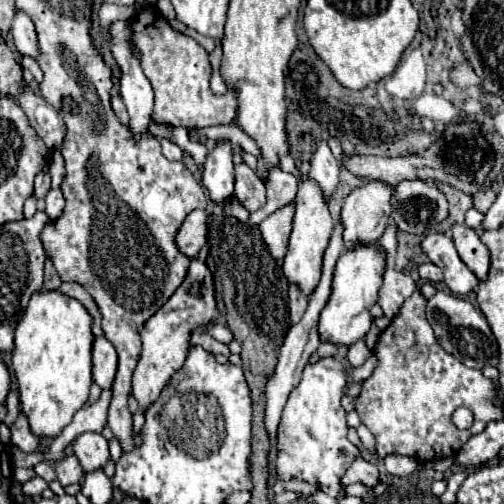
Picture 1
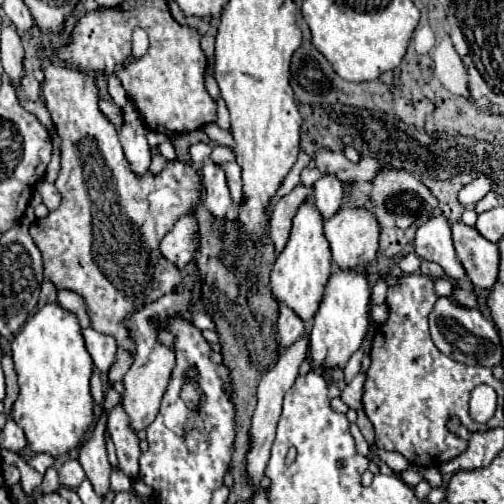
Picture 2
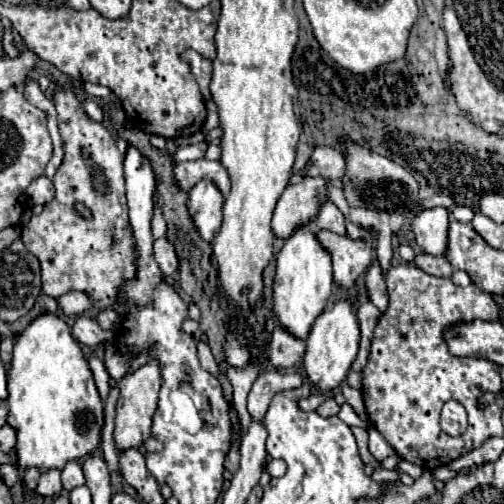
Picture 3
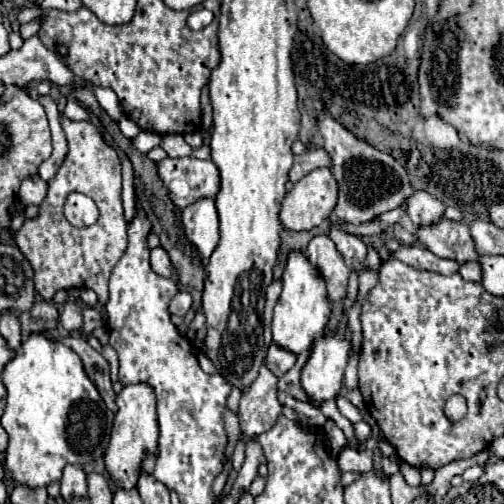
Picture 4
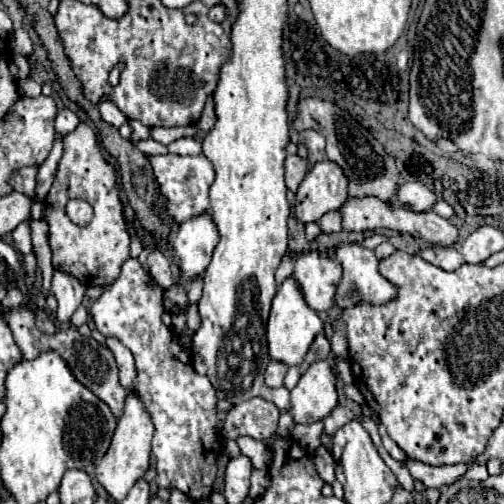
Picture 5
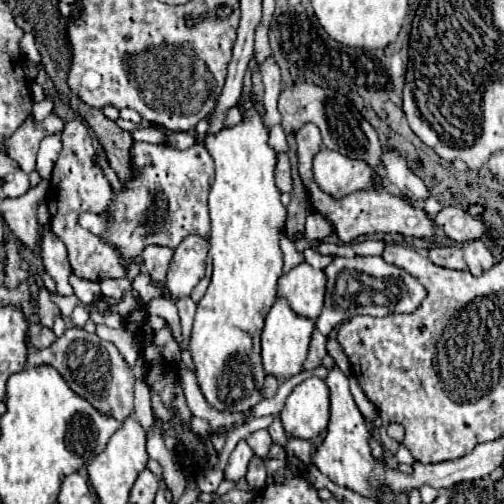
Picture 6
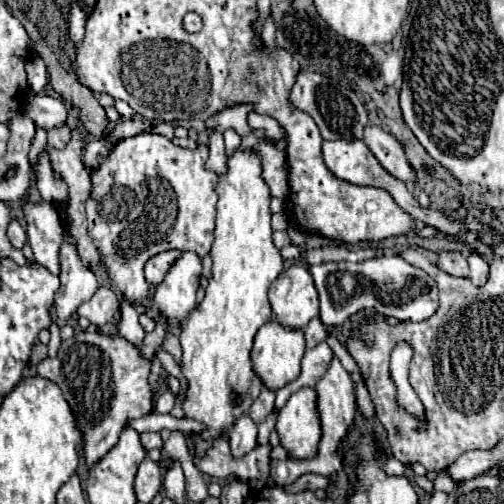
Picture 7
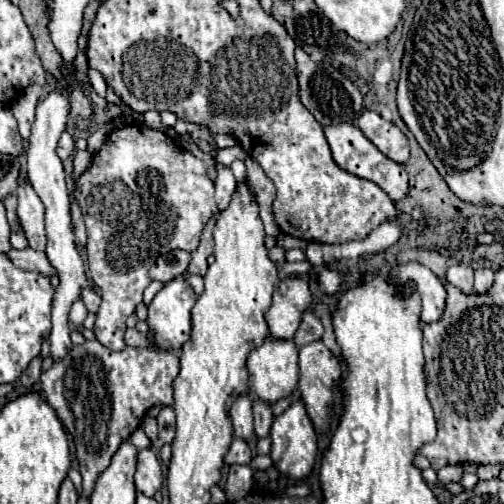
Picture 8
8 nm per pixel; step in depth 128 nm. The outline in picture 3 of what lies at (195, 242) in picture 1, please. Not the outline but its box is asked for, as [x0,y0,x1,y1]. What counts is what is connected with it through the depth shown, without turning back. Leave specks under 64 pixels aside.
[153,238,178,276]

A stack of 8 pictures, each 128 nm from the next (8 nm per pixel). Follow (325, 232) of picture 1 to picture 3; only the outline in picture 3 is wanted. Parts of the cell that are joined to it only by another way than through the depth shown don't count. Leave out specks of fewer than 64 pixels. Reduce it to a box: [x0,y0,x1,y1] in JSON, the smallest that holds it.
[272,226,332,340]

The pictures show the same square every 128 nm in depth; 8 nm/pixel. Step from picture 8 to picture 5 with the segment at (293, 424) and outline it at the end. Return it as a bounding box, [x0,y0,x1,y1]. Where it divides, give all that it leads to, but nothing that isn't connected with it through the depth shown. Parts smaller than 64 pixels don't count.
[290,360,338,422]

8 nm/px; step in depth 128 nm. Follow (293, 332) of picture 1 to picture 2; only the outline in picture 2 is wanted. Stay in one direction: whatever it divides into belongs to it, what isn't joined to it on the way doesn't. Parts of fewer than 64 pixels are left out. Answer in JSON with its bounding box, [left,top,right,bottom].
[246,334,308,484]

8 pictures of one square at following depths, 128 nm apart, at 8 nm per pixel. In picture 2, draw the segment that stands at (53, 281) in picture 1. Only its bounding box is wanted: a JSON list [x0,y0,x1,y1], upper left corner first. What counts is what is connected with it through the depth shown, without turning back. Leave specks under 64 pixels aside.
[38,280,56,306]

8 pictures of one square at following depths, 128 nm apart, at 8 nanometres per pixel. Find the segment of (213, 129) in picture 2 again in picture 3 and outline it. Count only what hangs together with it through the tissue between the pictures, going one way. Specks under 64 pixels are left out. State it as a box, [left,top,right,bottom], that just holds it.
[203,98,219,134]

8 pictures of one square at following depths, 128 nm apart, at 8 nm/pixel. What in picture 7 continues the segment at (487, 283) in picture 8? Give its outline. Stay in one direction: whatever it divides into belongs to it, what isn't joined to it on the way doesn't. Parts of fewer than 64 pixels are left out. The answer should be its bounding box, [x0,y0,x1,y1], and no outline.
[468,252,488,286]

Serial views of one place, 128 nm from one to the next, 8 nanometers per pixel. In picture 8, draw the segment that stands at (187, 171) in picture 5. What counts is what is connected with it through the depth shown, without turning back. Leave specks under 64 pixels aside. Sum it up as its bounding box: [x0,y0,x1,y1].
[76,124,218,350]

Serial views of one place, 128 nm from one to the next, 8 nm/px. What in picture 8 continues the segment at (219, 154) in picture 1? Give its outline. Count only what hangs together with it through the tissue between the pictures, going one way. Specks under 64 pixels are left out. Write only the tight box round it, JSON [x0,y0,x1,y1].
[148,274,196,350]

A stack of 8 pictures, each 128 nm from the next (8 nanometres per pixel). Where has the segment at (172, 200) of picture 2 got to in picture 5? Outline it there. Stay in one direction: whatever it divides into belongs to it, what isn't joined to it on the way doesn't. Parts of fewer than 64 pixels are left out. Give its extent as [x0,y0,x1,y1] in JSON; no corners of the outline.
[44,124,130,286]

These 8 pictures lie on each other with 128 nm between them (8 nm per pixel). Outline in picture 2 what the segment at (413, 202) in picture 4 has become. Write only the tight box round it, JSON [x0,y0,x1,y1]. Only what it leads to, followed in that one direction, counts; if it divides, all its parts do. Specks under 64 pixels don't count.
[414,216,466,282]

